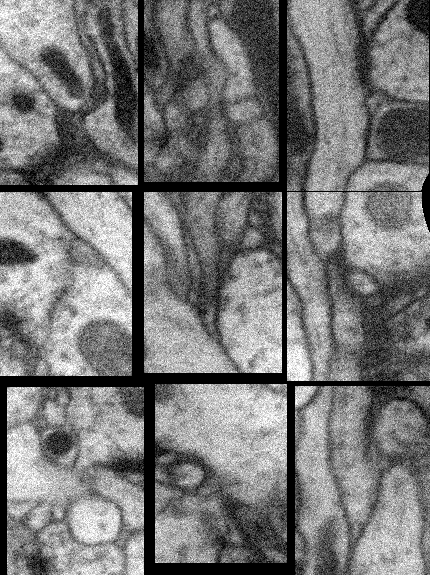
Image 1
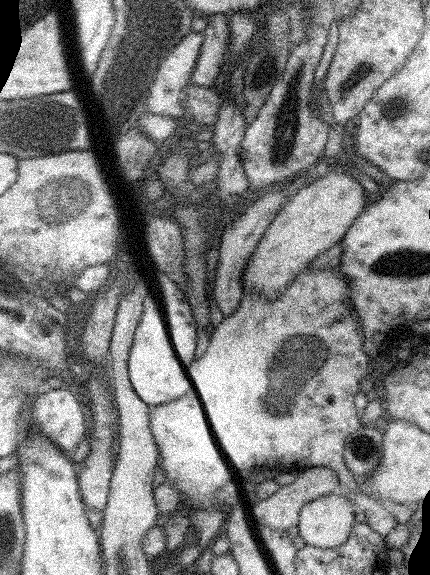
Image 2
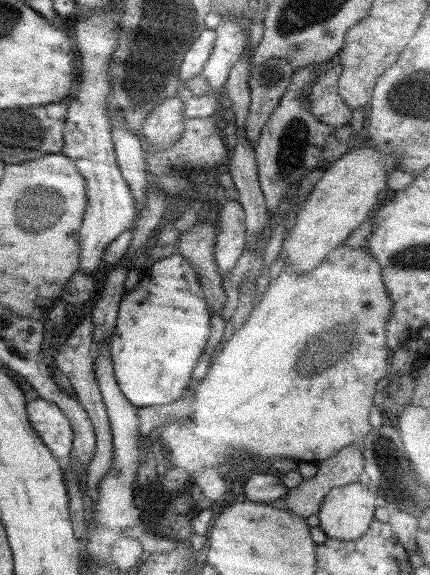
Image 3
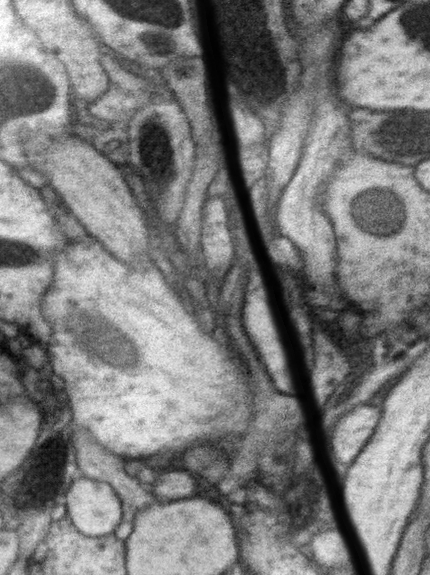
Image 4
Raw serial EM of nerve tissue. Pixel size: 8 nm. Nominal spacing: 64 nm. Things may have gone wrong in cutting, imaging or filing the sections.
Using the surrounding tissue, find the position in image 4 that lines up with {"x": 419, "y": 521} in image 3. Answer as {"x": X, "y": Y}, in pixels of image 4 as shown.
{"x": 20, "y": 518}

